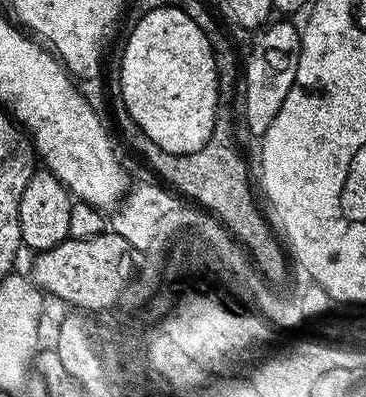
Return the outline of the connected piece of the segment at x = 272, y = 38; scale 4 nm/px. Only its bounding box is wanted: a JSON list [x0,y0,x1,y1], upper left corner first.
[242,20,301,136]

